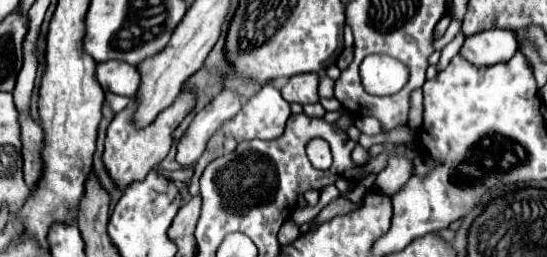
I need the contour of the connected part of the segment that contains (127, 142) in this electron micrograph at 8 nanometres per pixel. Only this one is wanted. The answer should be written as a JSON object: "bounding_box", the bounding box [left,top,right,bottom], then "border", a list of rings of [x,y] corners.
{"bounding_box":[102,91,194,191],"border":[[[182,91],[180,97],[172,103],[172,107],[164,109],[142,131],[132,131],[132,103],[112,119],[112,123],[108,127],[108,133],[106,133],[106,141],[104,141],[102,161],[104,161],[104,167],[106,167],[108,175],[112,177],[112,181],[116,183],[116,187],[120,191],[124,191],[130,183],[142,181],[144,175],[148,175],[152,169],[156,169],[160,165],[160,161],[168,155],[168,151],[172,147],[172,131],[192,111],[192,107],[194,107],[194,93]]]}

